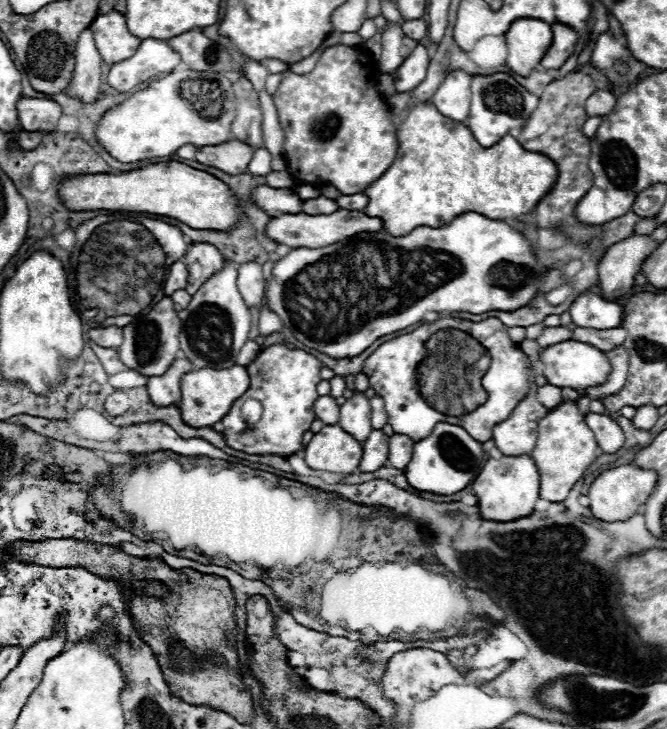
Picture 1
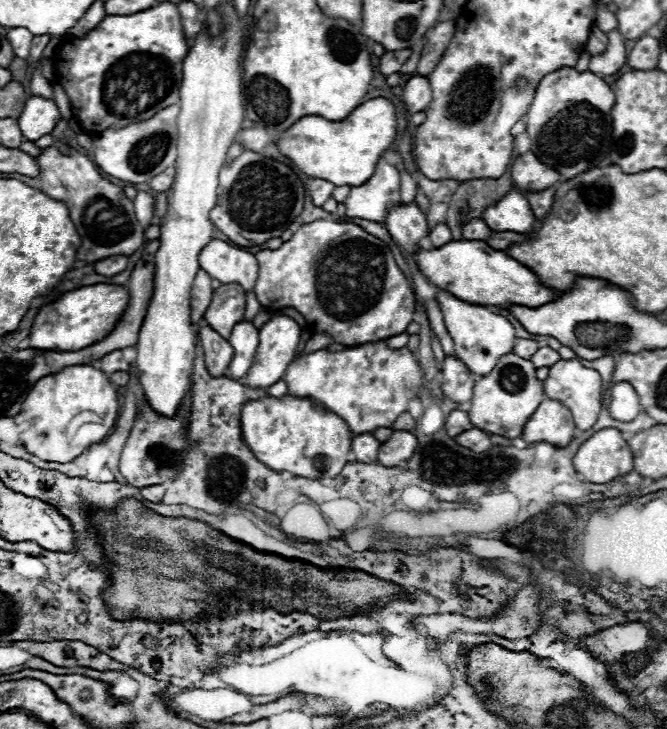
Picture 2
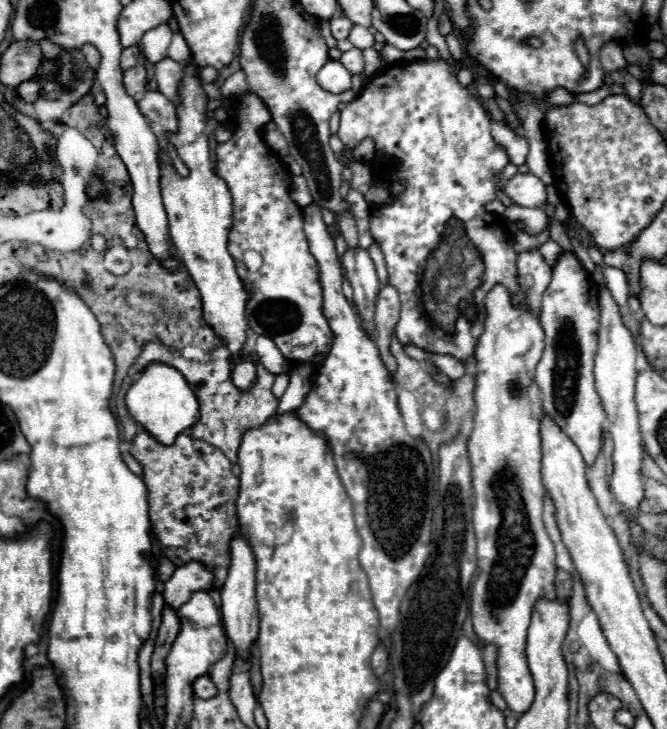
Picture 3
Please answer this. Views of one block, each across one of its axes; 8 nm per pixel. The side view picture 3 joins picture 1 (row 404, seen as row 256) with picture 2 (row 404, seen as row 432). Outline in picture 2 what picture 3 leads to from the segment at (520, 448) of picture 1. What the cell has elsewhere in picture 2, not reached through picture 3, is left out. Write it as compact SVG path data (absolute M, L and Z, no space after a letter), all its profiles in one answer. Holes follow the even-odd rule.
M506 354L504 358L498 360L496 368L490 374L482 376L474 384L474 396L468 416L478 430L506 438L518 438L522 436L524 424L536 412L536 408L544 398L546 394L542 390L542 382L536 378L534 364L516 354Z

